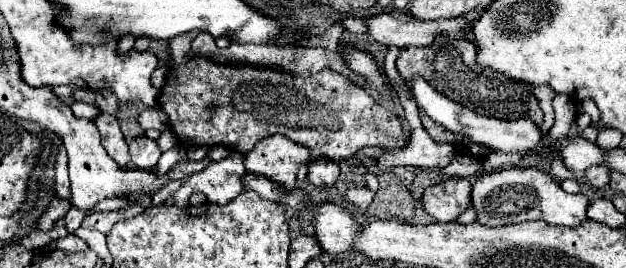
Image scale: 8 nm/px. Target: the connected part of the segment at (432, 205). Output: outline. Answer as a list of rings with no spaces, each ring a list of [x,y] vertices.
[[[451,177],[439,185],[425,189],[425,211],[439,223],[455,221],[471,207],[471,183],[463,177]]]

